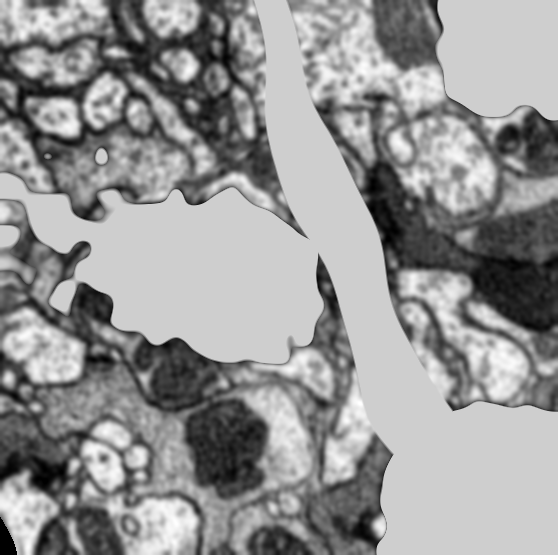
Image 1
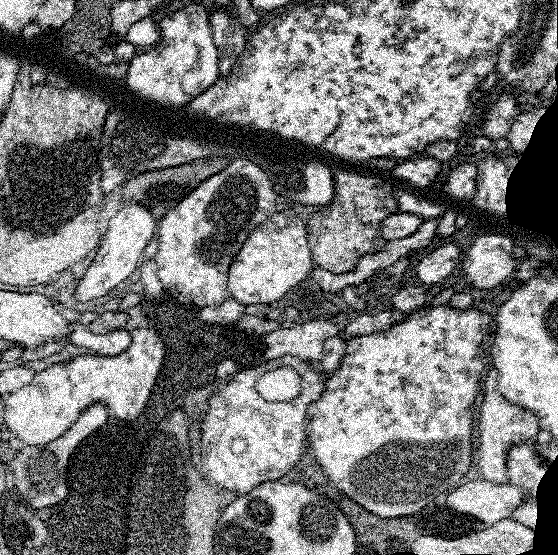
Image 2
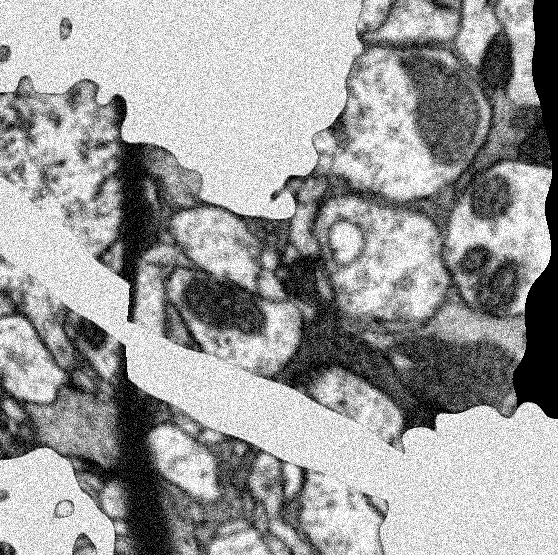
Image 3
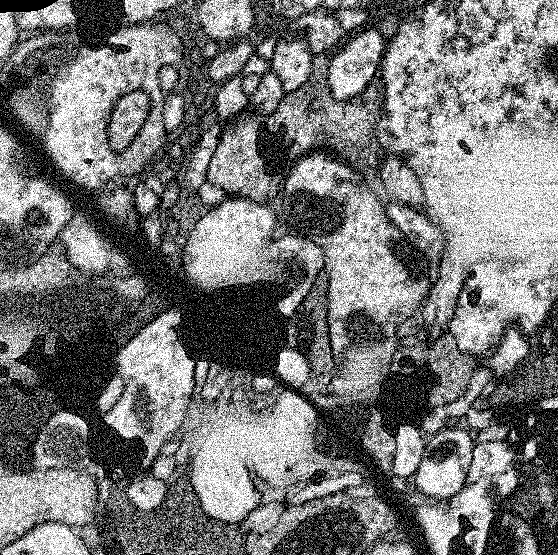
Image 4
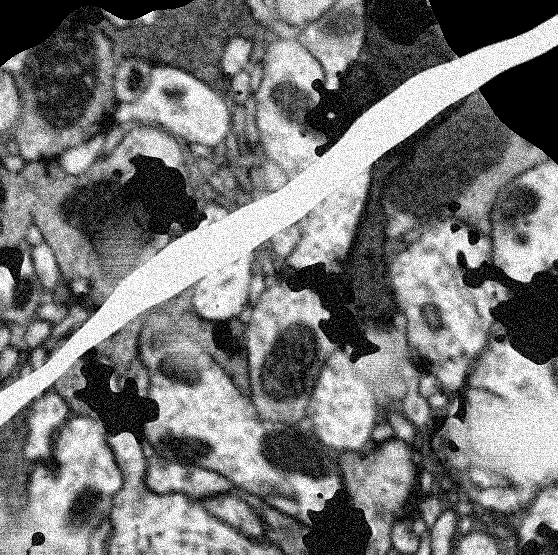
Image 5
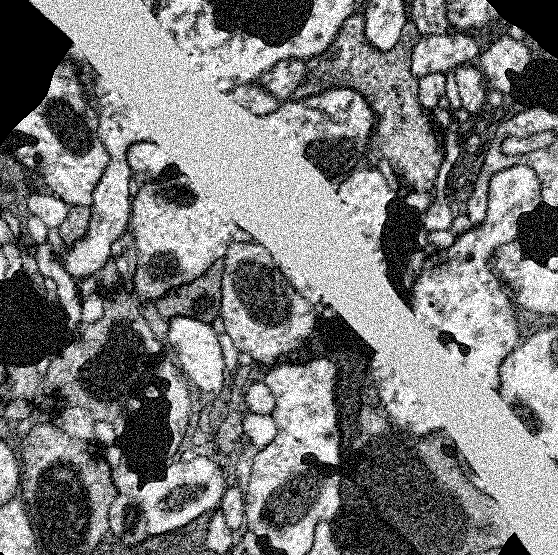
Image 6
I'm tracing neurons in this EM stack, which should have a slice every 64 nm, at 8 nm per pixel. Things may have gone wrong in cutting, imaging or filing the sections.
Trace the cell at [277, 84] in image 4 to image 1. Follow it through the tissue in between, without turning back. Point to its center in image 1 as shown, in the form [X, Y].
[138, 115]

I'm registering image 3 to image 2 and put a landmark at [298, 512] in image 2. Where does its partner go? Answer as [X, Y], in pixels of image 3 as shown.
[482, 220]

